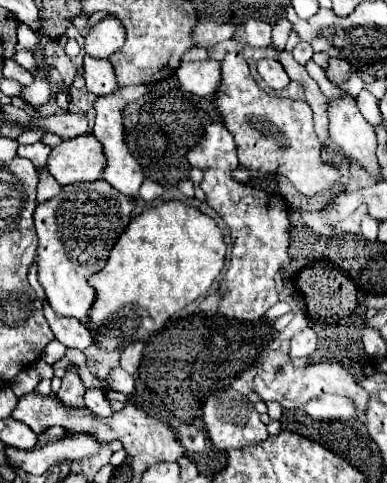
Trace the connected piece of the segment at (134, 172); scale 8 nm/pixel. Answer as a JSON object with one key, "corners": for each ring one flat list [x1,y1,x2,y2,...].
{"corners":[[132,85,132,87,120,87,110,95,102,95,96,99,94,109,96,109,96,123,94,123,94,131,92,135,102,143,104,155,106,155,106,167,104,167,104,179,116,187,120,193,124,195,138,195,138,189,144,181,144,173,140,163,130,155,128,145,124,143,124,135,122,135,122,109,126,103,132,103,136,99,140,99,146,93,144,85]]}

